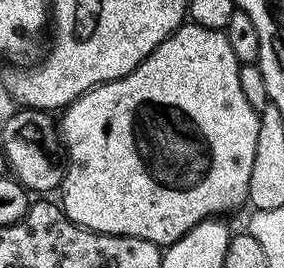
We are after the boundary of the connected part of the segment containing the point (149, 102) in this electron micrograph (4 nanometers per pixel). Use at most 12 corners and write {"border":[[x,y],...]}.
{"border":[[184,24],[62,111],[61,209],[175,242],[247,202],[259,111]]}

